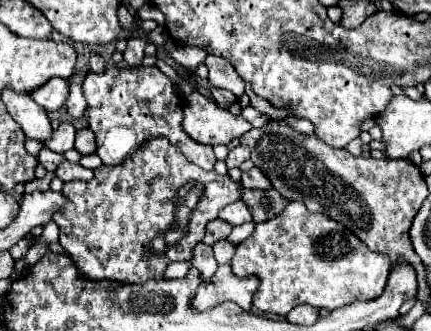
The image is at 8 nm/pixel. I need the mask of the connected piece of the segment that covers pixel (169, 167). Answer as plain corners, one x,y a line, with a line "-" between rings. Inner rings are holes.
154,138
142,146
142,150
134,152
130,158
126,158
118,166
100,166
94,170
94,178
90,182
66,182
62,192
68,198
68,204
64,210
54,214
54,222
60,226
60,244
70,254
78,270
94,280
118,280
122,284
140,284
146,280
160,280
164,276
164,270
170,262
176,260
190,260
192,248
202,242
206,224
214,218
218,218
218,212
232,204
242,200
242,184
234,182
228,174
220,176
214,170
206,172
198,168
196,164
188,162
172,144
168,144
166,138
-
184,186
202,186
204,192
196,204
196,208
190,212
186,232
182,232
180,240
176,240
172,246
168,246
164,252
154,252
150,242
156,236
166,234
174,228
174,208
176,200
180,198
180,190

